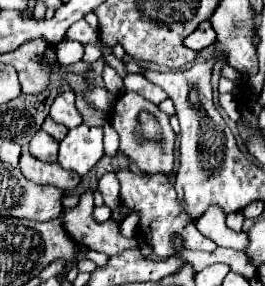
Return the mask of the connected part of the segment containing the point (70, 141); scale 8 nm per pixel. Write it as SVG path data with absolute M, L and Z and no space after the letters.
M83 123L71 129L67 137L61 141L59 165L79 175L87 175L101 161L103 155L103 129L87 127Z

